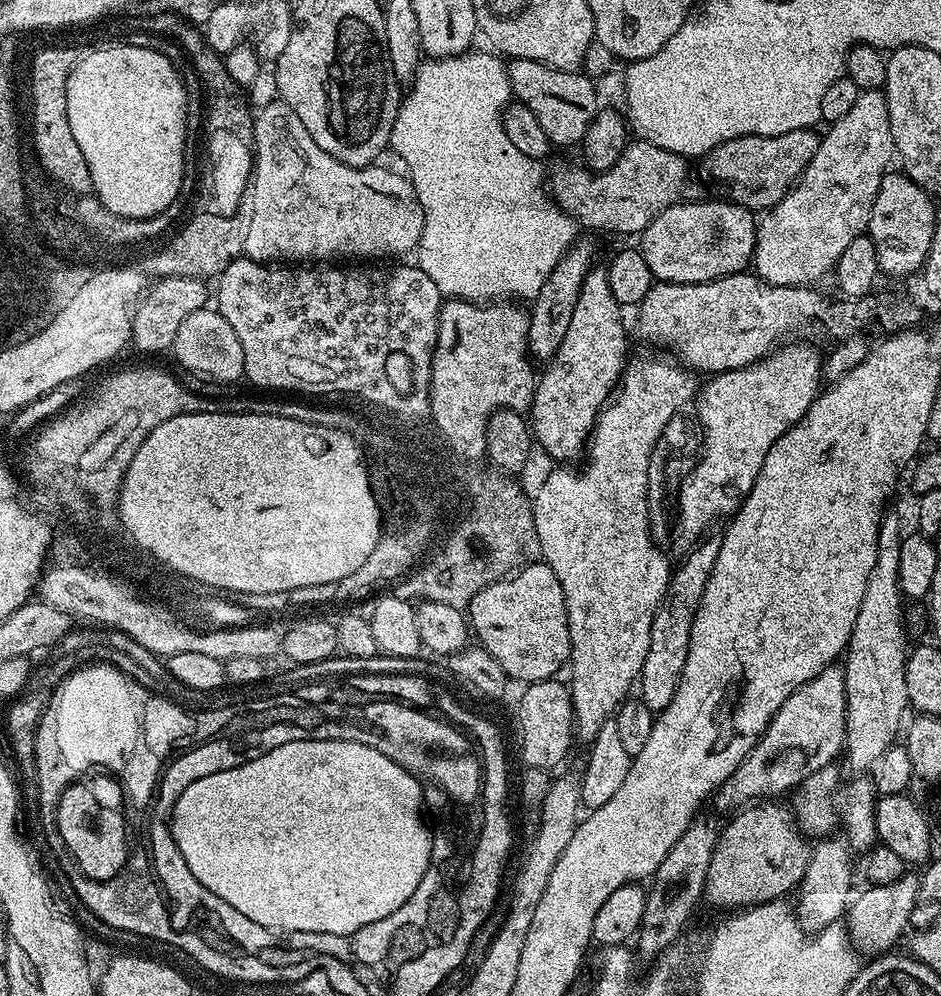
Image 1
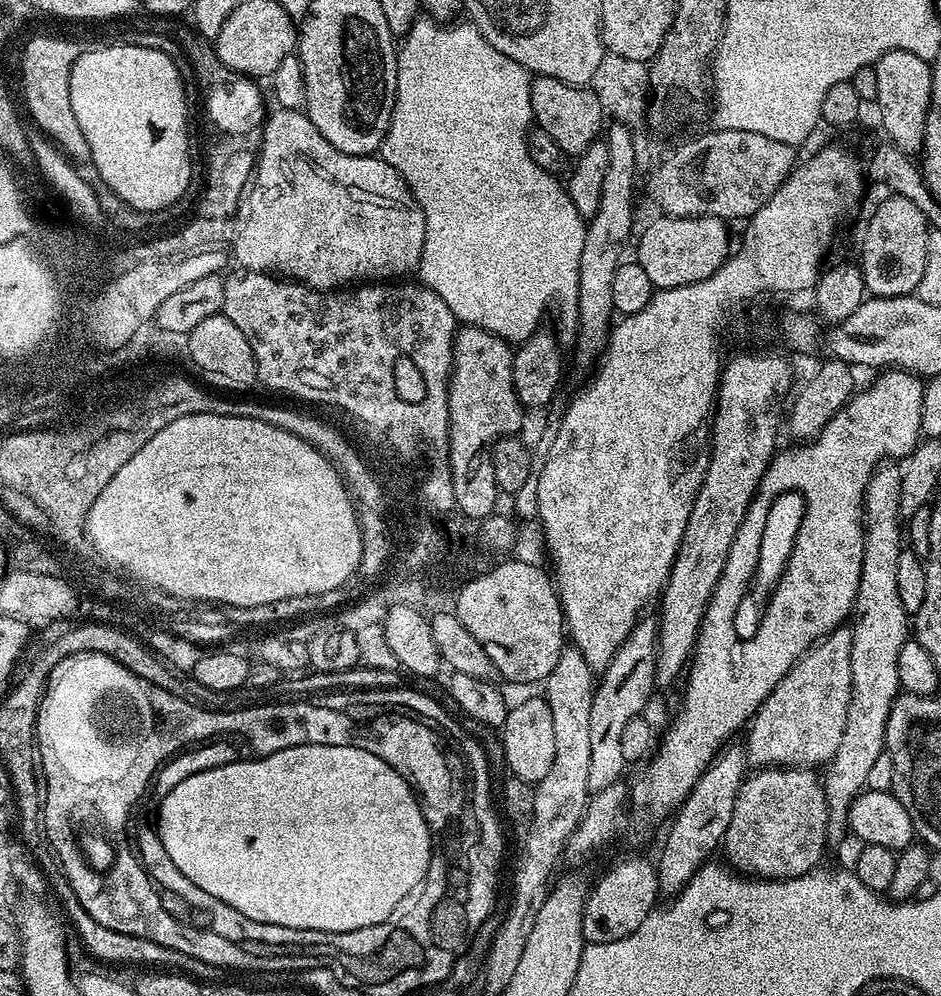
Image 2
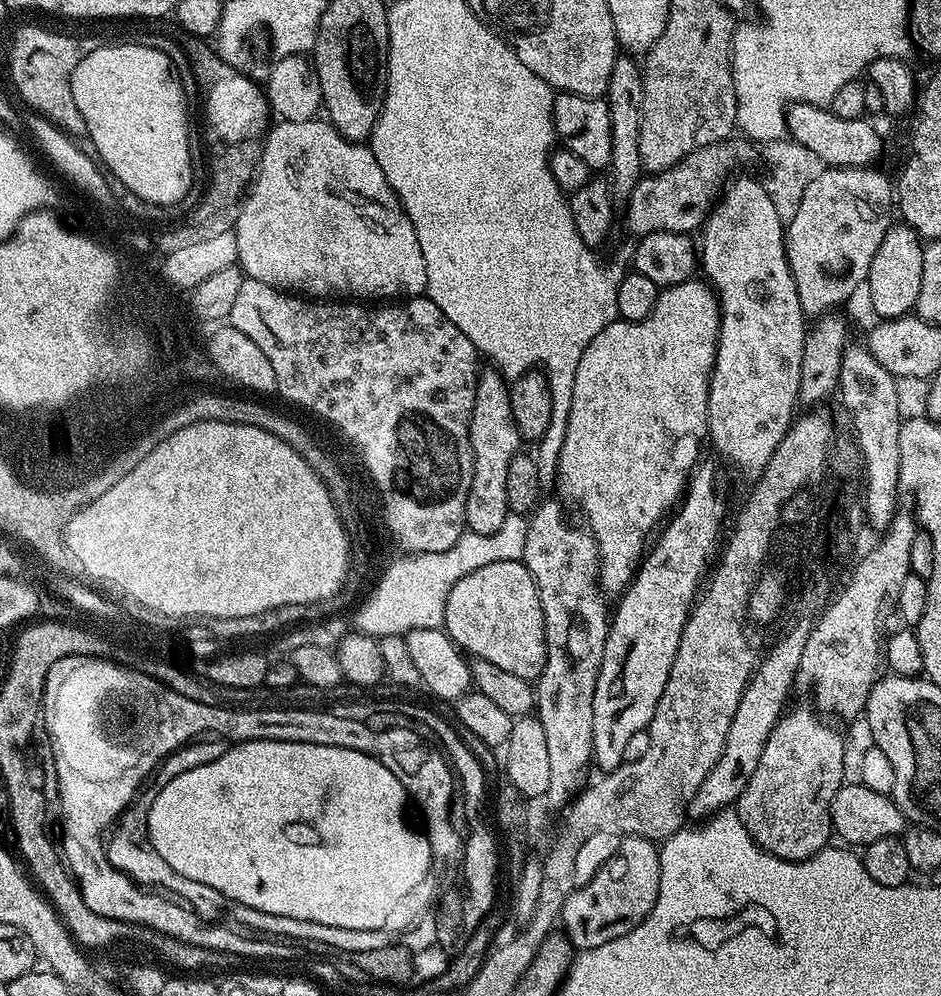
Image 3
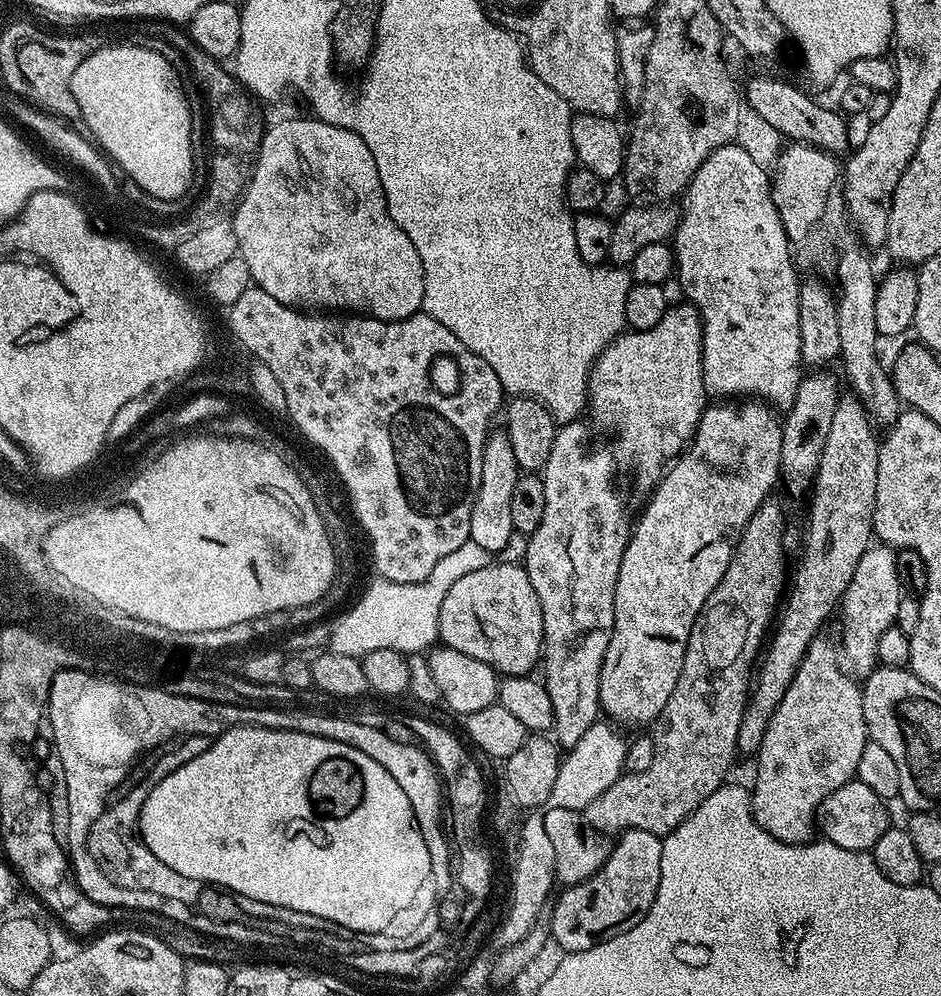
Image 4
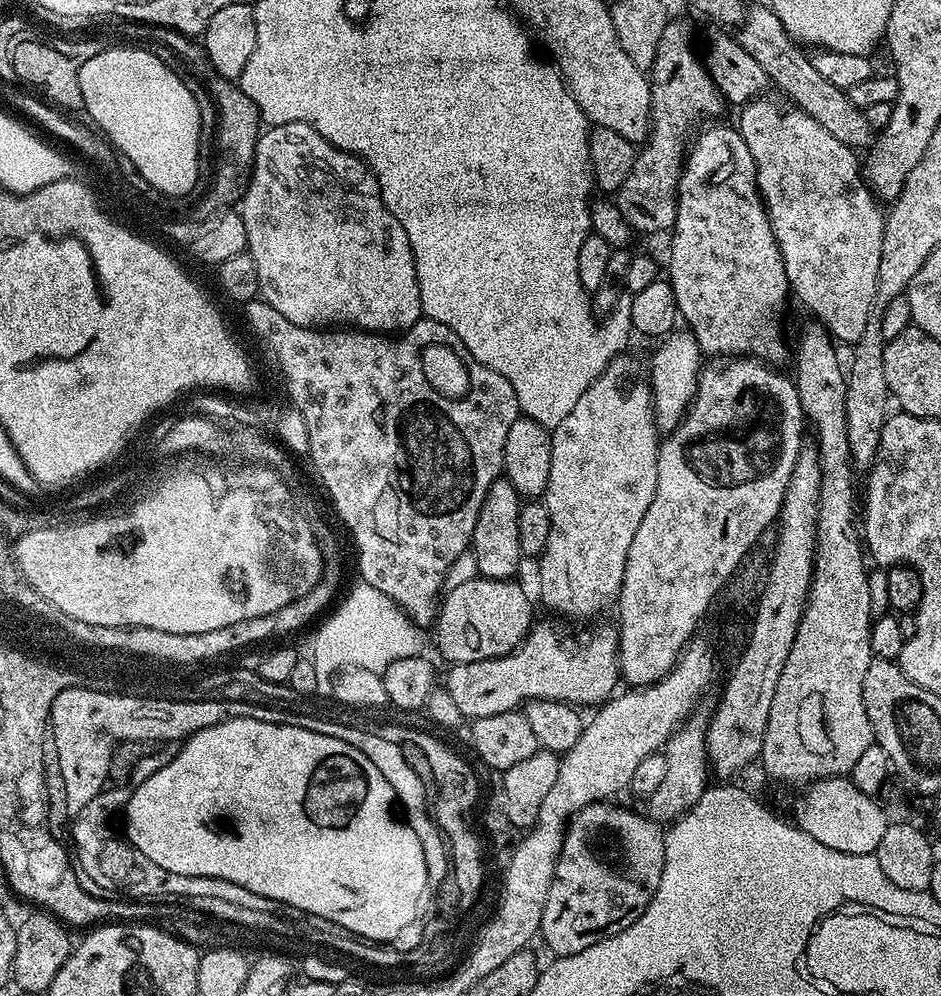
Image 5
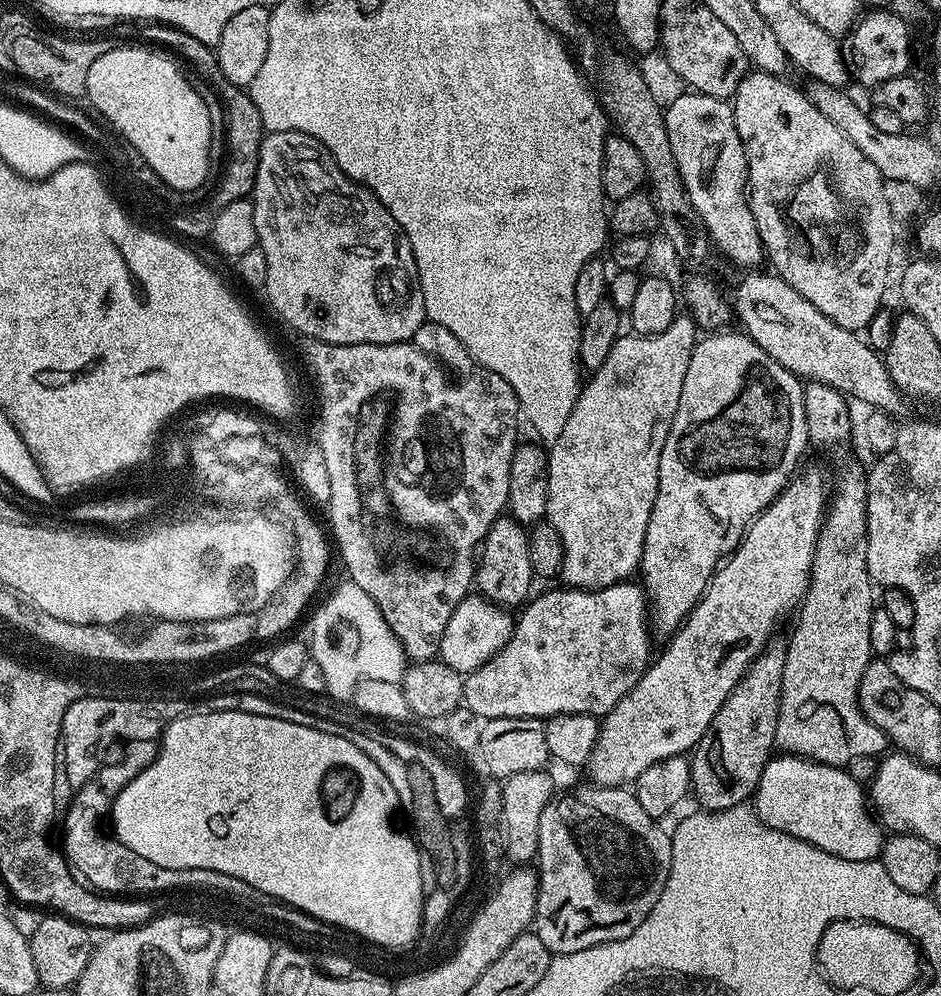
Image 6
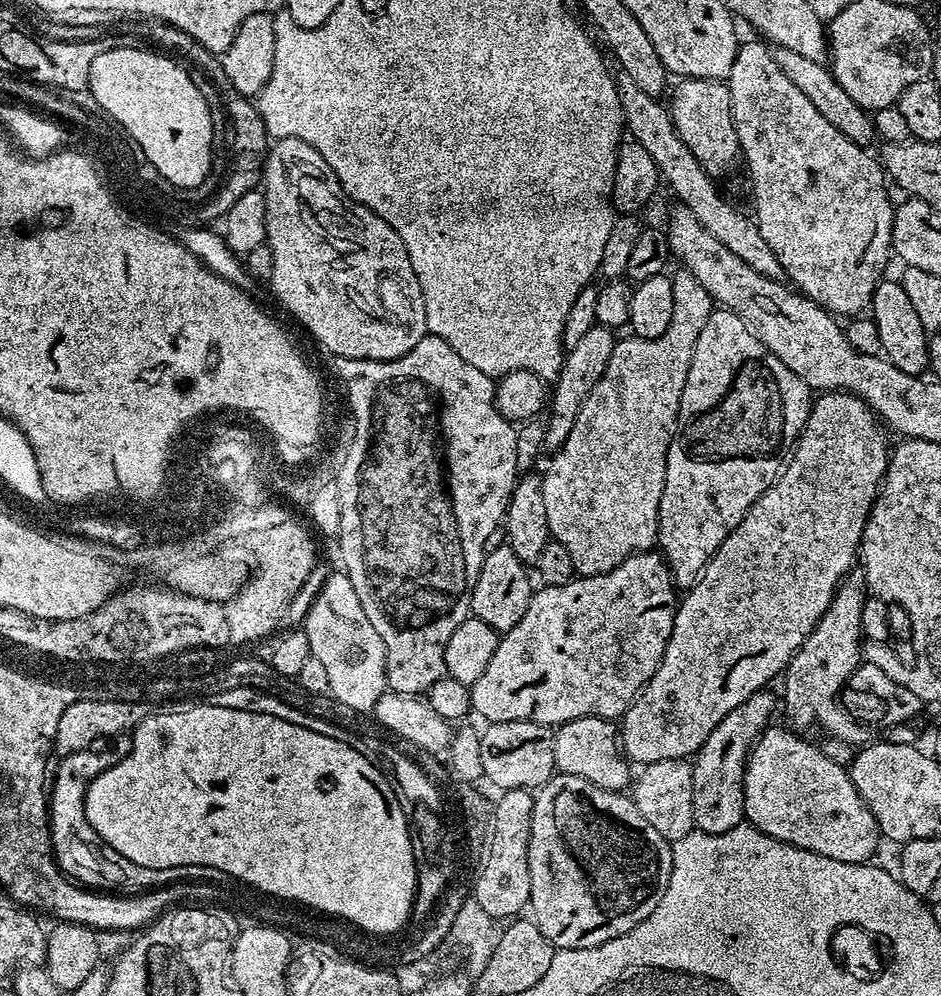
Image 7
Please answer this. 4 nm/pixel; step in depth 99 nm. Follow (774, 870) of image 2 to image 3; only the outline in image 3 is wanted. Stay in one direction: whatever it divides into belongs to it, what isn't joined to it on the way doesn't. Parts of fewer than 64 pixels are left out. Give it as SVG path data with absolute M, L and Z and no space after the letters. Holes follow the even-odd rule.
M815 707L796 708L785 711L783 716L773 728L773 732L769 736L769 740L765 742L765 749L762 750L762 756L758 761L758 766L754 769L754 774L750 775L750 780L746 784L746 788L742 790L741 796L736 800L734 810L738 814L738 818L742 818L742 826L746 826L746 830L754 838L754 842L760 848L765 848L767 852L774 853L778 858L783 860L809 860L814 854L818 854L822 849L829 847L830 841L833 839L834 829L832 827L832 803L838 794L838 790L844 787L846 777L844 777L844 736L835 728Z

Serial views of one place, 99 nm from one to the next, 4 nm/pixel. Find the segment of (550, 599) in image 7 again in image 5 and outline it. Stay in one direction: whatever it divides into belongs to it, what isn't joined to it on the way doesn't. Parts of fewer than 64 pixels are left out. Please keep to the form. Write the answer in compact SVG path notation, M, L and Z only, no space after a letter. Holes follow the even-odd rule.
M552 620L533 623L527 636L510 656L454 664L447 669L448 693L465 718L473 721L514 712L529 700L565 700L573 706L599 706L617 691L616 683L619 685L622 680L617 625L596 622L581 627L584 629L577 636L571 636L564 632L563 623Z

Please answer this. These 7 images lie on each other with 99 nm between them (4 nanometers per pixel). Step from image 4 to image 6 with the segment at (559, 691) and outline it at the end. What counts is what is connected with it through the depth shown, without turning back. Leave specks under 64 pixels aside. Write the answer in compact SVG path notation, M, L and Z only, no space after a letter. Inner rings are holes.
M677 314L674 322L662 330L662 334L650 334L649 336L637 336L635 334L622 334L610 346L610 354L606 354L606 362L597 372L587 377L586 383L581 387L580 394L576 398L576 404L570 410L570 418L566 418L566 426L562 434L551 441L547 449L548 454L548 514L547 523L558 530L564 547L564 561L560 567L559 579L570 588L605 588L615 584L623 584L629 578L637 575L644 539L646 538L646 526L650 522L650 514L654 510L654 502L658 494L658 466L660 465L660 451L670 434L670 426L674 422L674 414L678 410L678 398L682 398L682 382L686 382L686 366L690 366L690 354L696 349L698 329L691 316Z

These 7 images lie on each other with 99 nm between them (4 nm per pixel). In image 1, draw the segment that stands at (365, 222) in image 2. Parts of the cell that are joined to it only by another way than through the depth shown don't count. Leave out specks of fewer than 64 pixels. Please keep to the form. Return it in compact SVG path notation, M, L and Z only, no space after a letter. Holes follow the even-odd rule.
M275 102L259 109L255 113L251 123L250 140L254 145L254 171L250 181L250 204L252 200L252 209L246 213L247 228L245 230L245 242L243 255L250 260L261 262L332 262L335 256L361 256L364 262L380 262L383 256L392 256L388 258L400 258L403 252L411 253L420 243L420 235L424 229L424 211L420 205L418 194L414 190L411 179L407 175L399 176L396 172L391 172L388 168L376 168L369 166L366 168L355 168L349 164L338 162L314 138L310 138L310 130L302 126L302 118L290 110L282 102Z

